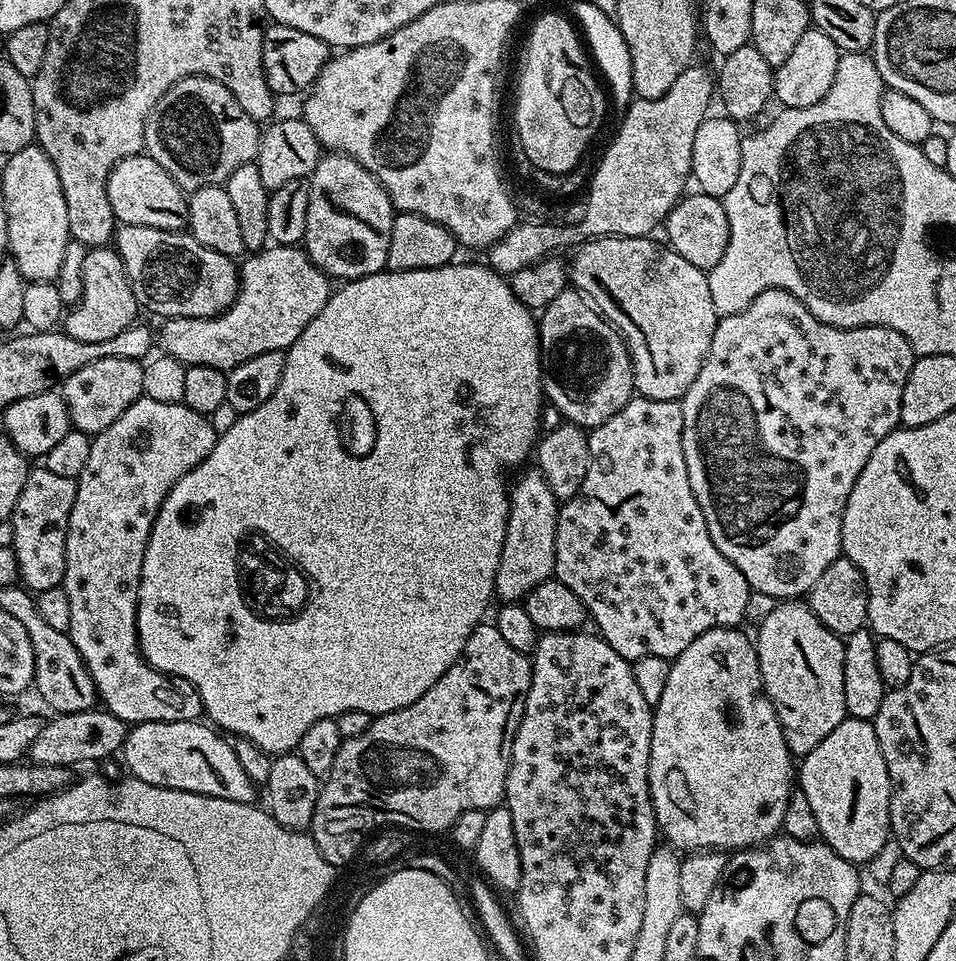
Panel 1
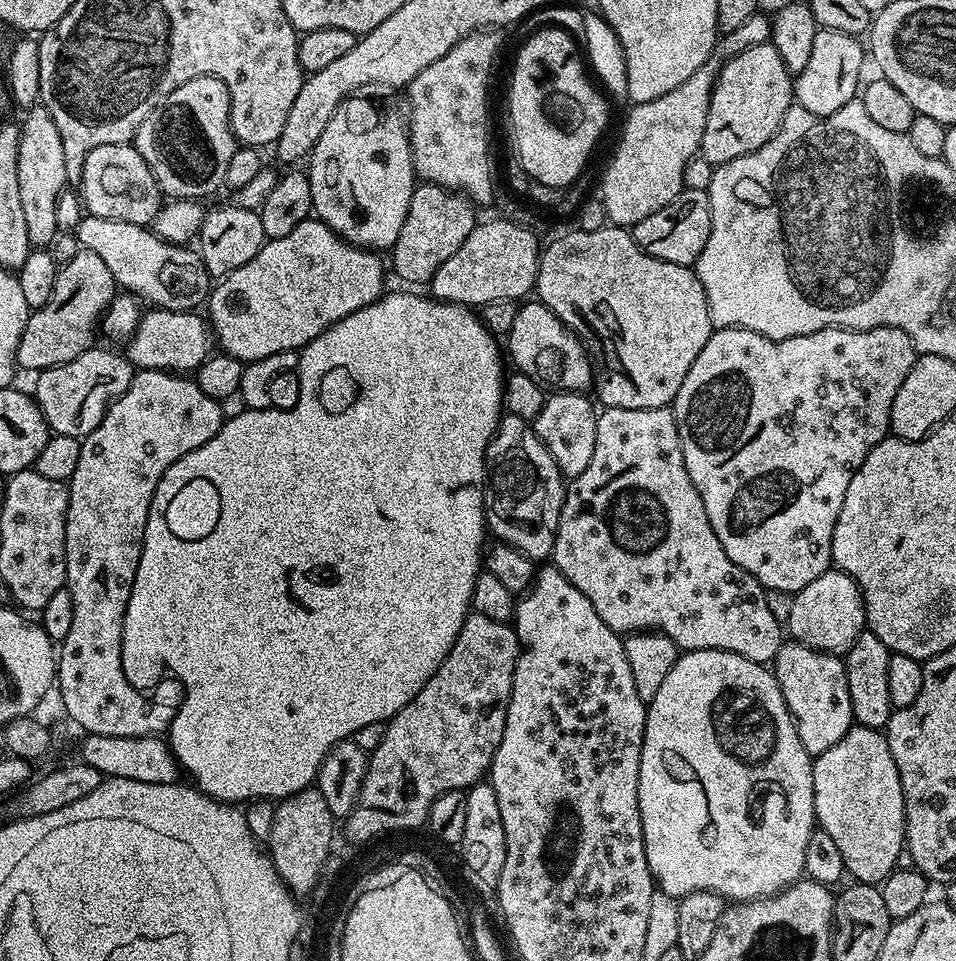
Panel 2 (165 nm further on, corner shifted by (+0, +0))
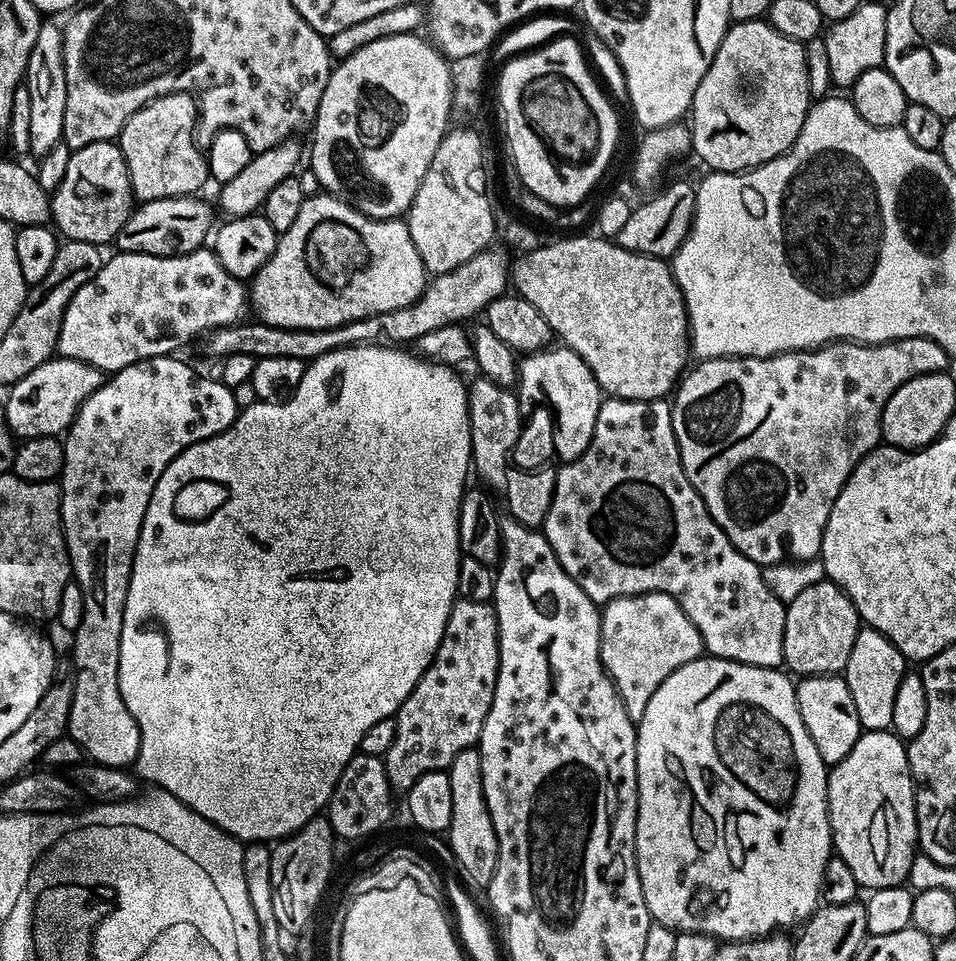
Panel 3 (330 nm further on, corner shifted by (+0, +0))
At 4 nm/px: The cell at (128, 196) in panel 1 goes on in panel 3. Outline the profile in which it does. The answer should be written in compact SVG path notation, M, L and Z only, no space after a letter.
M111 140L90 142L90 146L75 149L66 166L66 174L62 177L62 186L51 193L52 218L55 231L64 240L90 242L97 246L111 245L115 241L118 230L126 226L126 218L130 218L134 207L134 197L130 186L130 174L126 170L126 158L122 154L119 143Z

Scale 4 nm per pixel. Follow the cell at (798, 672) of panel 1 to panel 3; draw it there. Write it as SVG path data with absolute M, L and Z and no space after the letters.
M843 675L805 676L796 684L796 697L798 714L802 714L802 722L806 722L806 730L810 730L810 738L814 738L814 746L818 746L818 754L822 754L825 764L842 762L854 750L854 742L858 742L862 731L854 697Z

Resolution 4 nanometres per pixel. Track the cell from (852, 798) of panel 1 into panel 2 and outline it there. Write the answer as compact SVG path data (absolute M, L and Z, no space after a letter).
M854 726L830 750L812 762L816 823L826 830L842 853L844 871L853 881L879 885L895 869L898 852L906 847L904 838L904 795L898 766L890 754L887 735L874 728Z

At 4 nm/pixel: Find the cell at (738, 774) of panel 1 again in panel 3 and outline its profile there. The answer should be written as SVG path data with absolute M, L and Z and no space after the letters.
M705 654L705 655L703 655L703 656L699 656L699 658L697 658L697 659L696 659L696 660L695 660L695 661L694 661L694 662L686 662L686 666L678 666L678 670L674 670L674 674L670 674L670 678L666 678L666 682L662 682L662 686L658 686L658 690L654 690L654 694L653 694L653 695L652 695L652 697L651 697L651 698L650 698L650 702L646 702L646 714L642 714L642 718L641 718L641 719L640 719L640 720L639 720L639 722L638 722L638 723L637 723L637 725L636 725L636 777L637 777L637 778L638 778L638 814L637 814L637 815L636 815L636 865L637 865L637 866L638 866L638 878L639 878L639 879L640 879L640 881L641 881L641 882L642 882L642 894L643 894L643 895L644 895L644 897L645 897L645 898L646 898L646 906L647 906L647 907L648 907L648 909L649 909L649 910L650 910L650 914L651 914L651 915L652 915L652 919L653 919L653 921L655 921L655 923L657 923L657 924L661 924L661 925L662 925L662 926L666 926L666 927L667 927L667 928L671 928L671 929L672 929L672 931L673 931L673 932L675 932L675 933L677 933L677 934L679 934L679 933L682 933L682 932L701 932L701 933L702 933L702 934L706 934L706 935L707 935L707 936L715 936L715 937L716 937L716 939L717 939L717 941L720 941L720 942L731 942L731 941L734 941L734 940L759 940L759 939L760 939L760 937L761 937L761 936L771 936L771 935L773 935L773 934L776 934L776 933L779 933L779 932L780 932L780 931L781 931L781 930L788 930L788 929L784 929L784 928L792 928L792 927L794 927L794 928L793 928L793 929L795 929L795 928L796 928L796 927L797 927L797 926L800 926L800 925L803 925L803 923L804 923L804 921L806 921L806 920L808 920L808 919L809 919L809 918L810 918L810 917L812 917L812 914L813 914L813 912L815 912L815 911L816 911L816 909L817 909L817 907L818 907L818 905L819 905L819 904L820 904L820 903L821 903L821 900L822 900L822 889L823 889L823 887L824 887L824 871L825 871L825 870L826 870L826 866L827 866L827 865L828 865L828 860L829 860L829 858L831 858L831 857L832 857L832 856L833 856L833 855L834 855L834 849L833 849L833 846L832 846L832 831L831 831L831 830L830 830L830 818L829 818L829 817L828 817L828 769L829 769L829 765L827 765L827 764L825 764L825 762L824 762L824 759L823 759L823 758L822 758L822 754L818 754L818 746L814 746L814 738L810 738L810 730L806 730L806 722L802 722L802 714L798 714L798 698L797 698L797 697L796 697L796 684L795 684L795 683L794 683L794 680L793 680L793 677L792 677L792 676L791 676L791 675L789 675L789 673L788 673L788 672L787 672L787 671L784 671L784 670L781 670L781 669L780 669L780 668L763 668L763 667L762 667L762 666L750 666L750 665L749 665L749 664L743 664L743 663L742 663L742 662L734 662L734 661L733 661L733 660L723 660L723 659L722 659L722 658L718 658L718 657L717 657L717 656L710 656L710 655L707 655L707 654Z

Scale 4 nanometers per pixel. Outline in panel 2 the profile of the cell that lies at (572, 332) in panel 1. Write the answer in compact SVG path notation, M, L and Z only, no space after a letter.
M539 302L521 303L514 314L514 326L506 337L506 352L512 355L515 371L528 375L544 390L587 393L594 384L594 365L584 343L550 309Z

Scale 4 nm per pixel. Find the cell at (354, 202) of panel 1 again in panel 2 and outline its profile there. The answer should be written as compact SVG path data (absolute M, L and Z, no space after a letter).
M364 94L349 96L338 110L334 110L334 118L326 122L326 130L322 130L322 138L318 138L312 147L307 164L315 219L334 230L348 244L369 250L391 250L398 238L398 230L402 230L402 222L406 222L406 210L410 210L412 191L418 183L408 141L408 125L401 109L399 112L396 108L379 108Z

